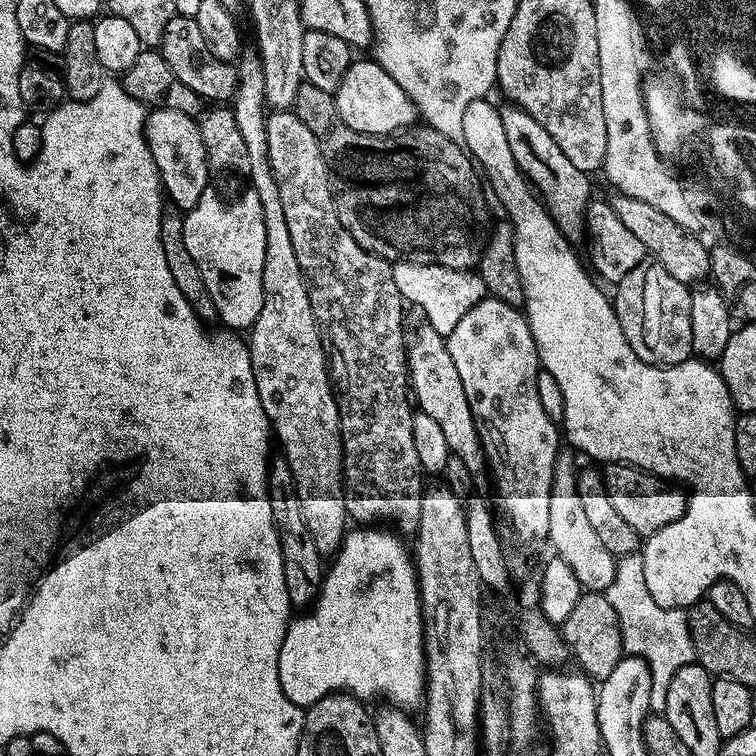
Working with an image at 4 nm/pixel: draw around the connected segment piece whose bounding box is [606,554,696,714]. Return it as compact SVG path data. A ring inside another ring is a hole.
M640 554L617 559L614 582L610 582L606 595L618 618L625 653L642 658L649 664L653 682L649 700L651 711L656 714L663 713L666 690L674 679L674 674L678 674L682 666L693 663L696 659L688 629L688 613L682 608L658 606L658 602L650 598L650 590L646 590L644 557Z

